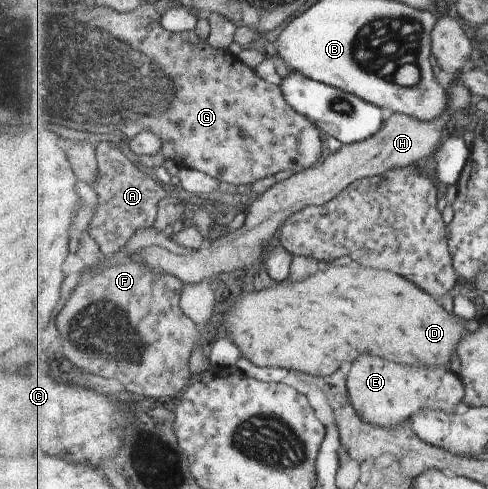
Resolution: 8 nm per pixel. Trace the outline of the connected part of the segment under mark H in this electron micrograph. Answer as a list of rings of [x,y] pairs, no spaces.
[[[454,75],[454,79],[447,86],[449,92],[449,108],[443,112],[441,118],[423,122],[419,118],[407,114],[393,113],[385,120],[383,128],[373,134],[371,138],[361,142],[342,145],[335,153],[331,153],[319,166],[291,174],[289,178],[274,183],[264,193],[250,200],[245,212],[245,221],[241,228],[231,231],[210,245],[203,245],[197,251],[186,254],[169,252],[167,248],[153,245],[139,249],[131,254],[133,260],[141,260],[157,274],[171,274],[179,278],[183,284],[199,284],[206,278],[219,275],[221,272],[243,272],[259,261],[263,261],[268,247],[275,242],[285,222],[296,212],[301,212],[309,206],[321,206],[333,200],[343,192],[352,182],[379,174],[387,170],[405,168],[409,164],[416,164],[431,156],[439,142],[443,140],[445,128],[451,125],[451,118],[465,110],[471,104],[471,90],[465,88]]]

